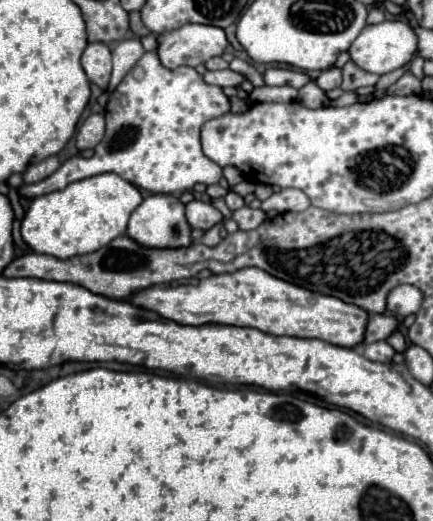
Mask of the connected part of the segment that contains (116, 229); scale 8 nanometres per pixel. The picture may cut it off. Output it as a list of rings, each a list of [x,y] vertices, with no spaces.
[[[98,174],[68,184],[64,190],[50,192],[32,200],[22,220],[22,240],[38,254],[68,260],[78,254],[94,252],[126,232],[128,218],[140,206],[140,190],[118,174]]]

